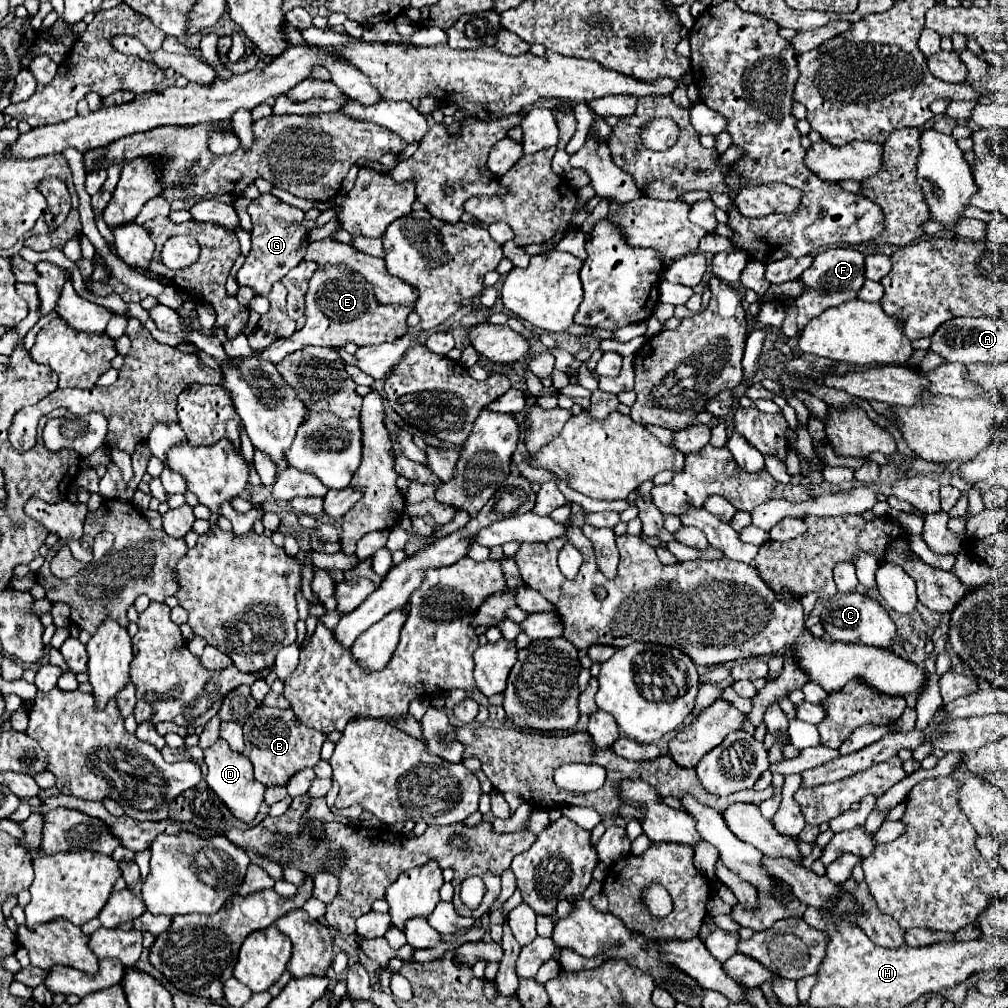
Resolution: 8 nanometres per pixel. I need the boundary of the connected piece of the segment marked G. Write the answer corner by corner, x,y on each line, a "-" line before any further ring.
266,193
248,205
248,213
252,217
252,251
246,257
246,263
238,271
236,279
238,285
248,285
258,295
268,295
272,285
304,259
304,251
298,249
300,241
308,235
308,229
300,225
300,221
304,219
304,211

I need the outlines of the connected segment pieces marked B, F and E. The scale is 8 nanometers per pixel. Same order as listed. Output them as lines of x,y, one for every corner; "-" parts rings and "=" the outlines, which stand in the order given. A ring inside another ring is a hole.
258,707
256,713
244,723
244,755
254,765
254,777
266,787
286,785
298,771
306,767
316,767
320,761
320,749
326,735
316,729
306,727
298,721
292,709
278,707
=
838,247
818,253
814,263
802,273
804,291
840,293
860,291
864,277
864,253
852,247
=
324,265
320,267
306,293
306,325
296,331
288,339
276,339
270,347
260,349
254,357
260,357
270,363
278,363
288,353
302,349
304,345
324,345
324,347
344,347
346,343
356,343
358,347
364,345
380,345
384,341
396,341
406,331
406,317
412,309
404,309
402,305
380,305
374,299
372,287
356,273
348,273
346,269

